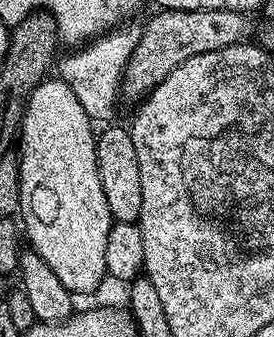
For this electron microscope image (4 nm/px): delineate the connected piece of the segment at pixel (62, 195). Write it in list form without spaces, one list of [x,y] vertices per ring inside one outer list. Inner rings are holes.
[[[47,78],[35,86],[22,115],[16,155],[20,174],[18,212],[25,239],[30,239],[29,247],[48,262],[56,278],[75,297],[96,291],[108,276],[104,250],[112,221],[96,164],[96,128],[84,114],[84,106],[76,102],[72,86],[60,78]]]

